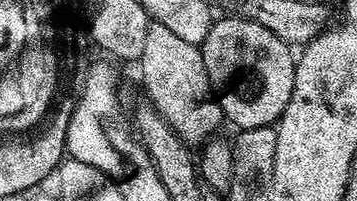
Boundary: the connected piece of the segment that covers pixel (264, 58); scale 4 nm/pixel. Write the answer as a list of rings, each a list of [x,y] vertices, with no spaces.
[[[224,17],[213,22],[202,46],[210,81],[229,122],[242,131],[251,126],[265,130],[270,115],[284,115],[289,107],[296,84],[296,61],[292,59],[291,47],[278,38],[267,23],[248,18]]]

